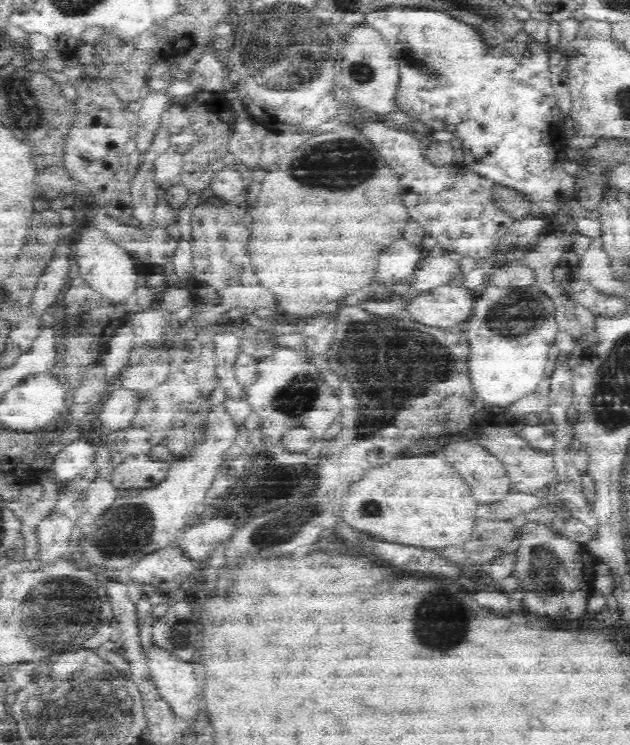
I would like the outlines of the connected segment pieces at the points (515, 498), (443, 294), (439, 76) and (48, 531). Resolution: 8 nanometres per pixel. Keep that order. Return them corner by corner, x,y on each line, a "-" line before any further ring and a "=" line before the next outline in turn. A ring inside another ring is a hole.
511,491
504,500
490,504
488,506
477,506
478,516
492,518
492,520
510,520
520,513
527,514
531,510
540,507
545,503
536,494
524,494
522,492
=
444,285
414,297
406,305
409,318
439,329
464,325
471,315
476,297
463,285
-
462,322
462,324
460,324
=
396,6
396,8
378,9
366,14
363,23
375,28
383,36
386,44
392,48
393,57
398,61
400,73
398,111
406,112
410,118
416,117
416,122
428,126
431,128
431,132
438,130
452,132
455,138
462,141
463,167
468,168
471,172
476,172
479,176
492,180
494,184
504,185
526,195
530,202
537,203
540,206
542,216
556,214
562,206
573,200
576,178
567,164
565,153
569,148
569,142
563,129
562,114
560,114
560,106
558,106
554,87
552,87
552,82
549,79
548,59
553,48
547,43
536,41
525,30
520,32
514,40
498,44
494,48
487,48
485,44
478,40
479,34
467,24
462,24
462,22
454,20
447,14
437,10
418,10
418,8
412,10
412,8
=
50,512
37,526
38,560
42,566
54,564
58,558
68,557
68,543
74,525
72,513

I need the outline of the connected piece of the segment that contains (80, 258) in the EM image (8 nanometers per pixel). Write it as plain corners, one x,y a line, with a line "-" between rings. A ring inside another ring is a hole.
88,226
82,228
78,236
78,242
74,246
76,250
76,264
79,275
88,280
90,286
106,296
106,300
126,300
130,292
134,292
138,280
138,272
134,266
132,256
126,254
124,248
120,248
118,243
110,240
110,237
103,230

